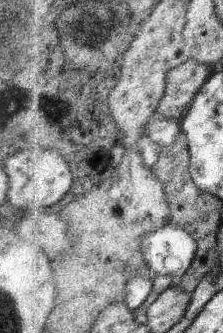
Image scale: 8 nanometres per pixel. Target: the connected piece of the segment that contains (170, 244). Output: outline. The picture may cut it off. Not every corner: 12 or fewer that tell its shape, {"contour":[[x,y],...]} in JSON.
{"contour":[[169,223],[144,237],[152,271],[176,281],[199,251],[186,229]]}

